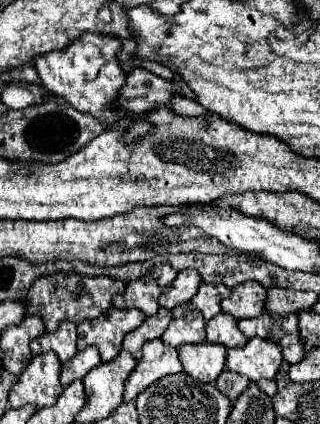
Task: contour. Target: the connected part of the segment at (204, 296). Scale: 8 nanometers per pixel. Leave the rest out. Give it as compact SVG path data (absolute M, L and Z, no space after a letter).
M201 284L191 302L195 304L195 308L201 310L205 320L211 320L213 316L217 316L221 312L219 304L223 298L229 296L229 292L231 292L231 288L221 286L221 284Z

